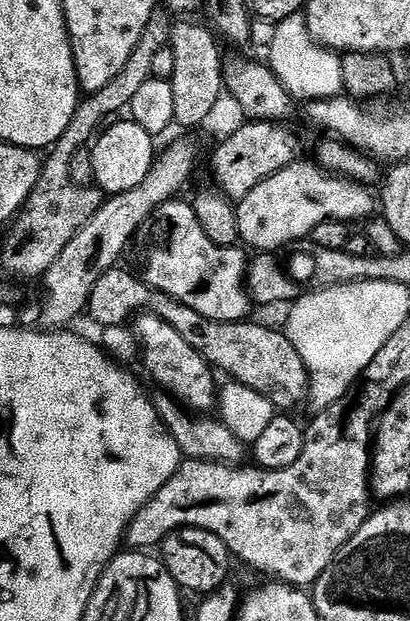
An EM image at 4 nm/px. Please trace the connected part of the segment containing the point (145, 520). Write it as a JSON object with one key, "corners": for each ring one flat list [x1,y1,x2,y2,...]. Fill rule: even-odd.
{"corners":[[358,391,353,395,347,395,334,405,329,405,326,409,321,410,317,414,318,418,311,423,310,429,308,425,305,430,306,442,304,443,304,451,300,451,300,459,296,459,296,463,292,463,292,467,284,467,283,469,263,469,261,467,241,469,243,466,238,463,183,460,182,464,178,466,178,470,172,475,172,479,168,479,166,486,147,505,143,505,142,510,130,520,130,527,124,534,125,544,127,546,130,544,134,549,146,549,149,545,158,547,161,546,169,533,174,533,178,529,203,529,220,538,230,548,231,554,237,560,239,557,244,564,252,565,254,568,266,573,272,573,276,576,273,578,287,585,295,587,313,586,314,582,319,581,324,575,326,568,333,563,334,556,349,543,352,535,356,535,356,531,360,531,360,527,372,512,372,506,370,506,370,501,372,502,372,439,370,435,346,437,346,433,350,433,350,421,354,421,354,413,346,413,346,409,358,409,358,413,362,413,362,409,366,409,366,393]]}

